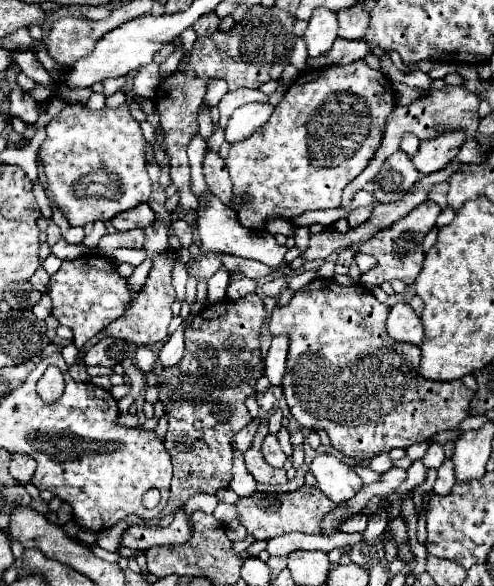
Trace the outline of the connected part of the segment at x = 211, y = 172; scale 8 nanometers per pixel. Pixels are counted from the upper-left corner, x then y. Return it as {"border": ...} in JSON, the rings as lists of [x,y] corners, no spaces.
{"border":[[[207,151],[205,161],[203,161],[203,169],[205,169],[205,181],[211,189],[211,193],[215,197],[219,197],[225,205],[231,205],[233,203],[233,183],[229,179],[229,171],[225,167],[225,161],[217,153]]]}

